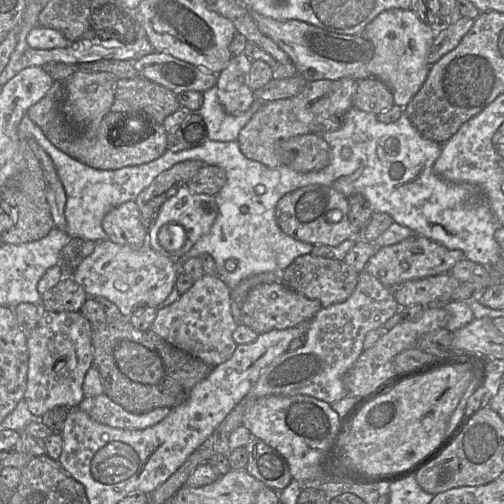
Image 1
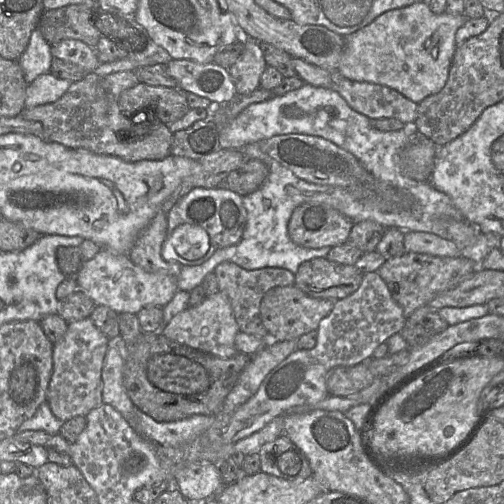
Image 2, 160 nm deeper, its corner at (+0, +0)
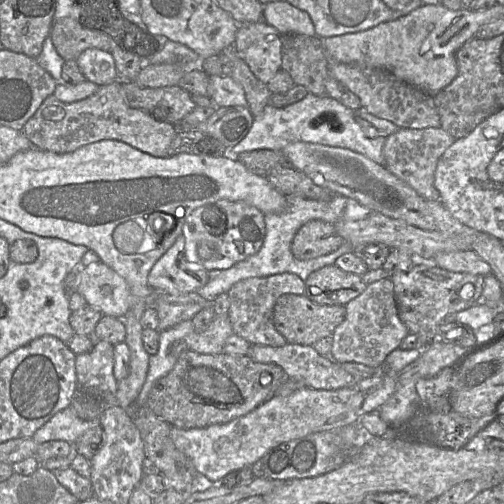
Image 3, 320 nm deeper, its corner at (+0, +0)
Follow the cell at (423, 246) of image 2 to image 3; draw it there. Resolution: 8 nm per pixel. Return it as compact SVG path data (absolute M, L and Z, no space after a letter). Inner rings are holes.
M473 251L441 252L433 257L437 266L448 271L486 276L492 273L490 265Z

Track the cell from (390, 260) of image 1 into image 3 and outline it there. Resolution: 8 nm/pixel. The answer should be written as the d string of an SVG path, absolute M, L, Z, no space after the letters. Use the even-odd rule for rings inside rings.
M413 265L408 271L398 271L389 276L393 283L399 319L410 333L422 339L423 347L436 339L438 328L450 314L478 304L483 292L484 276L458 273L439 266Z

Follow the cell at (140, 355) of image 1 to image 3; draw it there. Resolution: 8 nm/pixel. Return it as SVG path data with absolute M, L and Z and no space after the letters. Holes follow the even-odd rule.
M183 351L173 367L152 387L146 406L171 427L205 428L226 424L272 399L289 377L277 365L253 361L247 355Z

